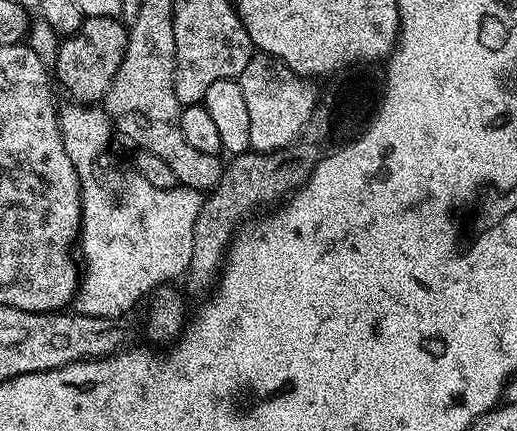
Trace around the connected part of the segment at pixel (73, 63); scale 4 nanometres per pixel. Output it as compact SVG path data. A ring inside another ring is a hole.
M85 17L80 30L65 37L58 45L58 56L52 65L53 75L66 87L71 101L93 105L106 95L116 70L126 53L128 28L121 19L112 17ZM58 75L58 76L57 76Z

